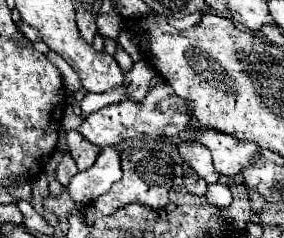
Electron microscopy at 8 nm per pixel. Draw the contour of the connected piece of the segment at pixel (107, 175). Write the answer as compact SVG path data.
M108 147L102 149L102 153L90 169L80 171L70 179L68 191L78 205L88 205L106 191L110 191L112 183L116 183L118 179L122 179L120 155L112 147Z

